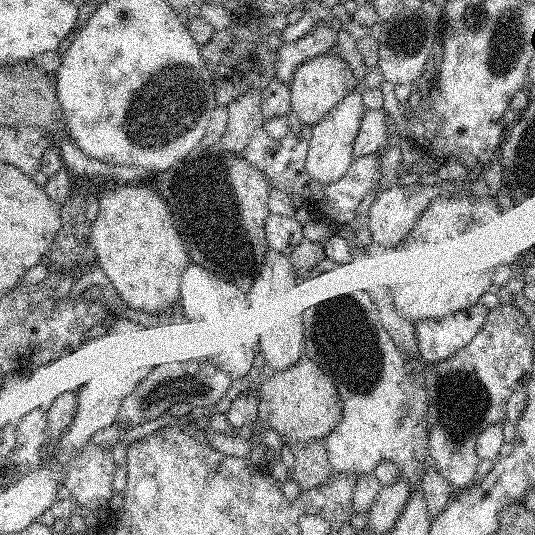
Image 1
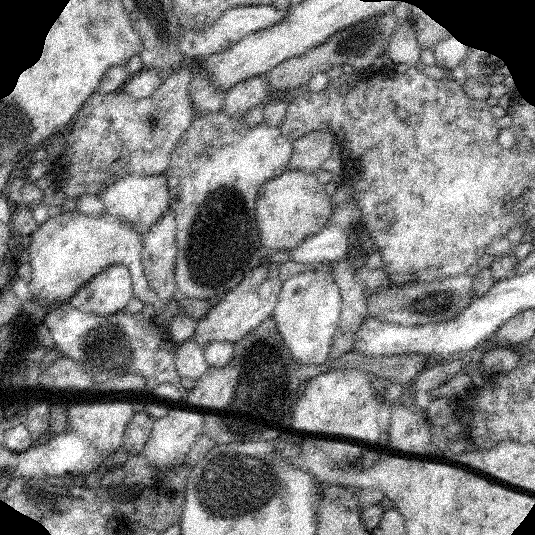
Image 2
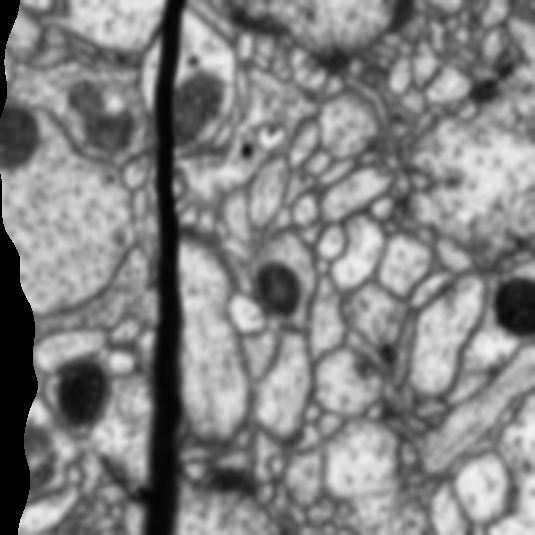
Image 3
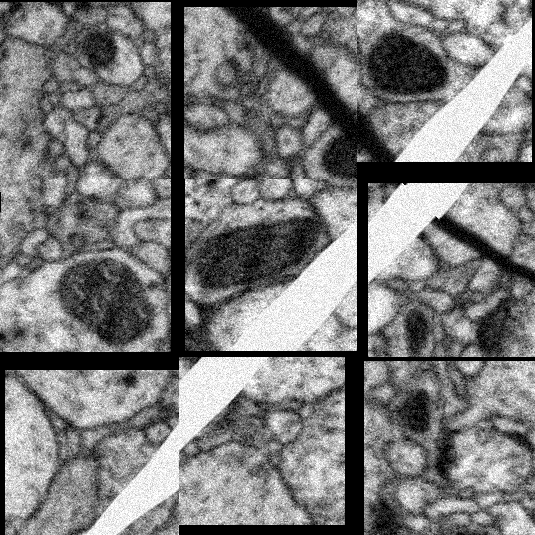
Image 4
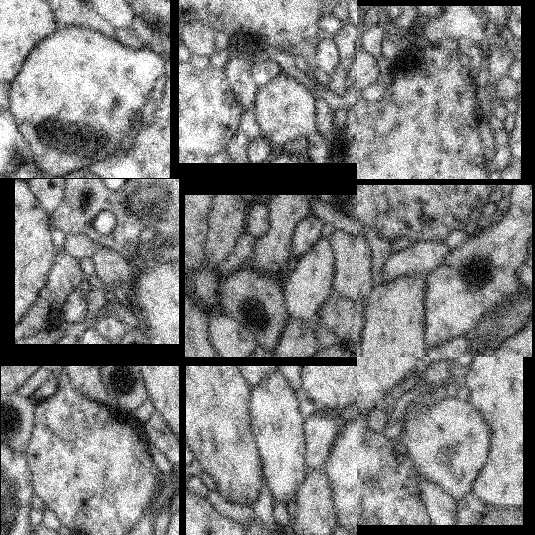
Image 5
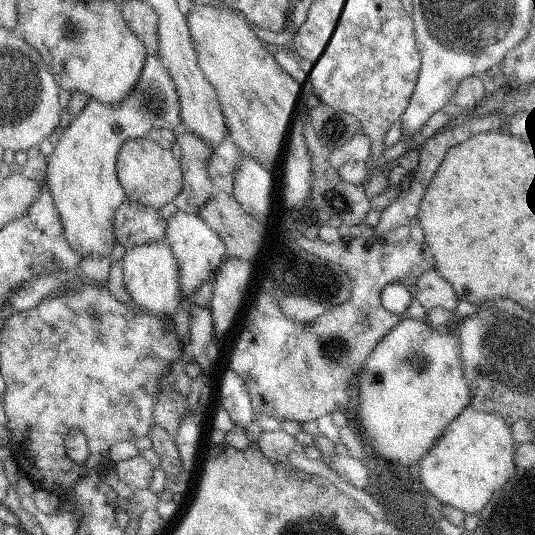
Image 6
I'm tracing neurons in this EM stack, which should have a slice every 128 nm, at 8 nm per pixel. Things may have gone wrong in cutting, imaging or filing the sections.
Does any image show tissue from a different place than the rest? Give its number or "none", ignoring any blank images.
none

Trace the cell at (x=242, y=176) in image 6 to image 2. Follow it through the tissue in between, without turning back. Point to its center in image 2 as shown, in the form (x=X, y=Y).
(x=307, y=309)

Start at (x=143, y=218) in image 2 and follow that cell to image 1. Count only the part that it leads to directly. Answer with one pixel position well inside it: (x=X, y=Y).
(x=439, y=339)

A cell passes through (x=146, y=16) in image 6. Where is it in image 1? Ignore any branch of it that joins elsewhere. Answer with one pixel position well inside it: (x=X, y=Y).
(x=312, y=468)

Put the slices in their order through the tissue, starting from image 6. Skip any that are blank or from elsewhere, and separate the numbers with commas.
6, 5, 3, 4, 1, 2

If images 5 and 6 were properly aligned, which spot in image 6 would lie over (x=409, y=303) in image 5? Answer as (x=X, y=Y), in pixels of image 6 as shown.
(x=79, y=243)

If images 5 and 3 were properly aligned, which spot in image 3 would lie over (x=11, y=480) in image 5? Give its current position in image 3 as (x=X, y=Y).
(x=73, y=436)

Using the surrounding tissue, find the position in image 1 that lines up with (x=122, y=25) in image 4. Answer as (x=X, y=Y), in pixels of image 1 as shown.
(x=432, y=58)

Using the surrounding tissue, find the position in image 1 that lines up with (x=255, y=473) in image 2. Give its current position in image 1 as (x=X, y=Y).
(x=164, y=126)

